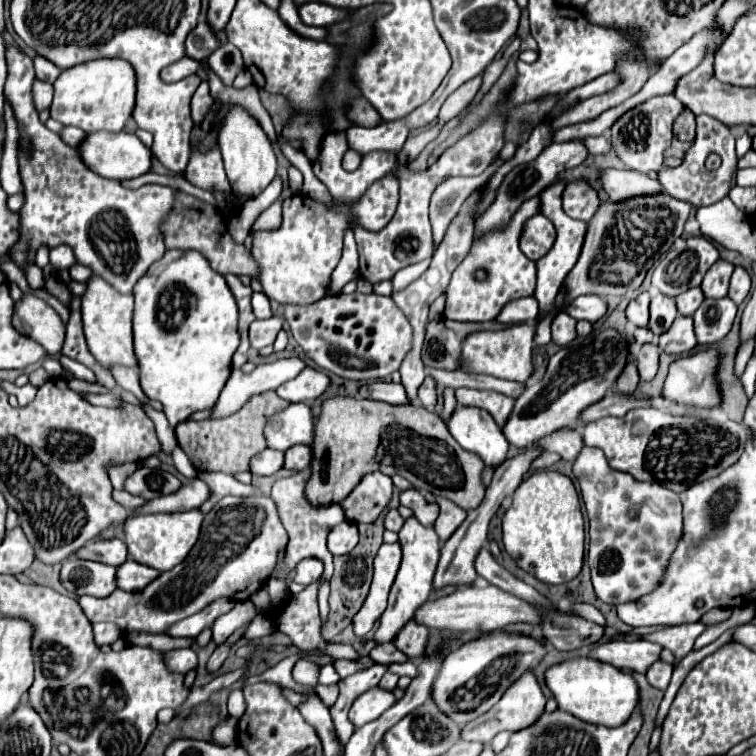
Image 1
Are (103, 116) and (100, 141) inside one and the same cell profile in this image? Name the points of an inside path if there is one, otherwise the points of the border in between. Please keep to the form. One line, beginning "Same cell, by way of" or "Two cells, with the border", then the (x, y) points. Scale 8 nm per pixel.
Two cells, with the border (86, 133), (94, 133), (98, 130), (107, 130), (111, 133), (120, 133), (121, 131), (126, 129)

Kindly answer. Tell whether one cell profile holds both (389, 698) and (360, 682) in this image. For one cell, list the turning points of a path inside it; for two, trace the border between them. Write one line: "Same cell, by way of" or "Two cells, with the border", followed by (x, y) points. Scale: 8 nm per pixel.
Two cells, with the border (355, 728), (349, 719), (349, 711), (352, 704), (366, 690), (379, 687)

